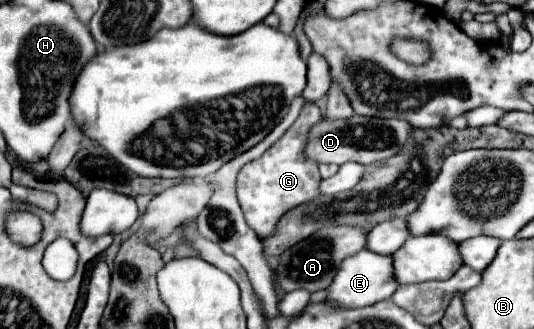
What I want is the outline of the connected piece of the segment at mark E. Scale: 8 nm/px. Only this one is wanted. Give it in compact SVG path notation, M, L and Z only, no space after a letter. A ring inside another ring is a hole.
M360 251L340 265L340 271L336 273L336 279L328 287L330 301L336 301L342 307L366 307L376 301L384 301L392 297L392 293L398 289L398 281L394 279L394 259L392 255L378 255L374 251ZM380 279L384 285L380 285Z

